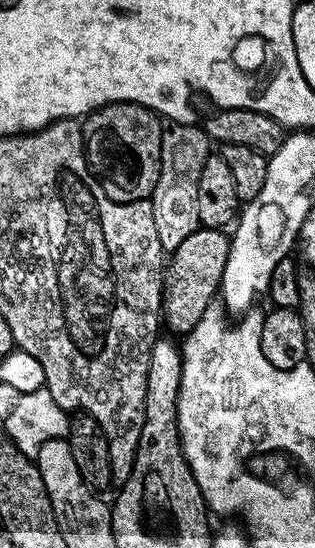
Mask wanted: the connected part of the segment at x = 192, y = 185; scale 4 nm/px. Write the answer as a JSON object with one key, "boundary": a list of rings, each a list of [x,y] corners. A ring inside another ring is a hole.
{"boundary":[[[173,122],[163,127],[160,175],[150,201],[154,229],[158,231],[158,240],[166,252],[176,250],[190,232],[201,229],[198,220],[198,176],[202,176],[202,164],[206,164],[209,153],[210,139],[199,125]]]}

